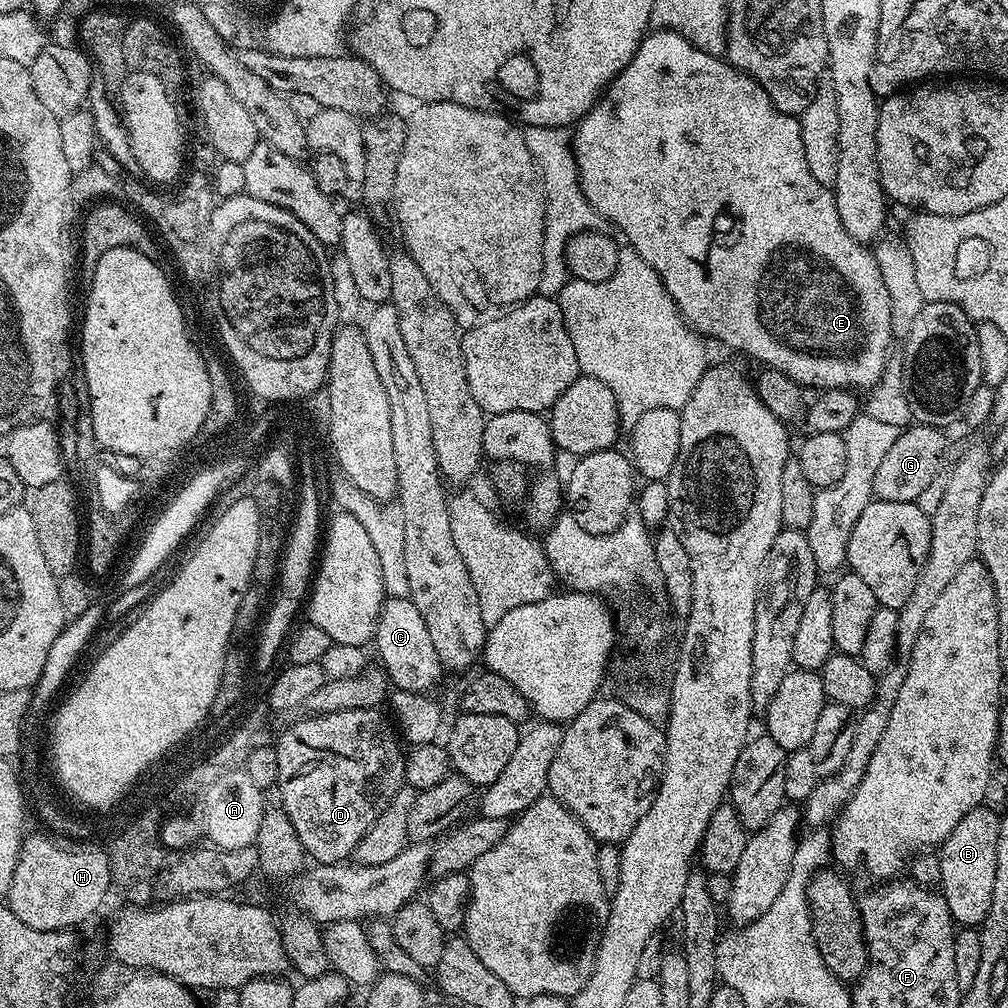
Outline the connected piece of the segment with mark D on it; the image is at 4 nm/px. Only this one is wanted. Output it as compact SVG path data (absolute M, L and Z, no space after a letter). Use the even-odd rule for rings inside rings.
M363 708L362 710L338 710L334 714L322 714L321 716L308 714L303 717L305 720L294 721L277 740L274 740L274 747L278 754L278 776L275 787L278 791L280 790L281 801L279 800L279 803L282 805L284 813L290 818L290 822L294 822L294 830L298 830L298 838L302 842L305 853L311 859L313 856L316 864L339 864L347 861L355 853L358 842L364 837L366 830L370 830L370 826L374 826L378 814L382 814L382 810L386 810L386 806L394 798L394 794L398 794L398 790L405 787L405 753L402 748L400 752L402 740L397 729L390 723L389 717L387 715L384 717L382 713L383 711L374 708Z

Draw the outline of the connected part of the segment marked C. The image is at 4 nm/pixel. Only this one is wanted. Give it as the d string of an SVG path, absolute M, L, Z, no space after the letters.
M387 597L380 608L380 621L376 623L376 635L374 645L376 652L380 655L379 663L382 665L393 689L402 692L423 692L431 693L432 687L440 680L440 675L445 675L446 669L441 664L438 654L434 650L434 645L430 639L430 633L426 630L426 622L422 619L422 614L418 614L418 606L406 597Z

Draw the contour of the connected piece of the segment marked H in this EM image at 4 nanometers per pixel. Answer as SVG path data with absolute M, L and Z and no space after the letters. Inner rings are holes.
M36 837L24 847L20 864L16 869L16 878L10 886L6 897L6 906L26 926L34 926L39 932L57 932L63 928L75 929L75 924L88 920L100 908L102 898L106 897L108 885L113 885L111 867L106 863L100 852L93 850L68 849L52 844L46 839Z

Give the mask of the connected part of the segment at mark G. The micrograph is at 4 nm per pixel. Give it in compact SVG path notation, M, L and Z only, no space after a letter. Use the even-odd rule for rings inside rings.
M913 423L911 427L905 427L894 446L891 446L890 450L883 455L882 462L879 463L873 478L872 495L875 499L886 502L915 502L922 494L922 490L926 490L926 486L930 486L930 482L938 478L939 472L936 471L939 470L940 459L944 456L945 433L939 428L931 428L929 424Z

